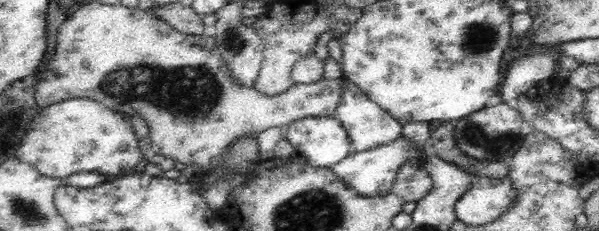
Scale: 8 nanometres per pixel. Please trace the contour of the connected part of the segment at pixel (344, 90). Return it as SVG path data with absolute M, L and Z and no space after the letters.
M342 78L340 98L336 105L336 116L350 135L353 151L368 150L368 148L379 144L392 142L402 134L403 124L394 115L384 111L378 103L368 98L356 83L346 78Z

